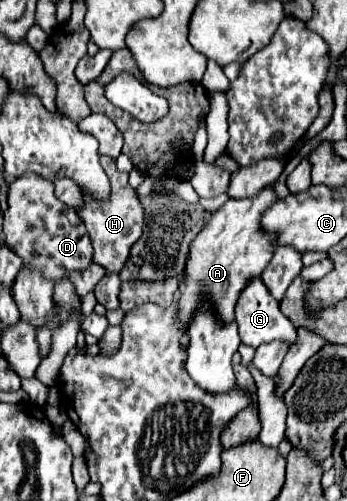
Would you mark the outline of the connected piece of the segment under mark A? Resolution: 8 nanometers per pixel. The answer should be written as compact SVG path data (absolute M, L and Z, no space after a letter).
M273 185L263 187L255 197L247 199L229 199L223 207L219 207L201 229L201 233L191 241L185 279L181 281L181 299L179 299L179 319L189 325L191 315L199 307L199 301L207 297L217 315L229 323L233 321L233 309L239 299L239 293L247 285L247 281L267 267L273 257L275 243L271 243L271 235L263 235L259 231L259 215L277 201Z

